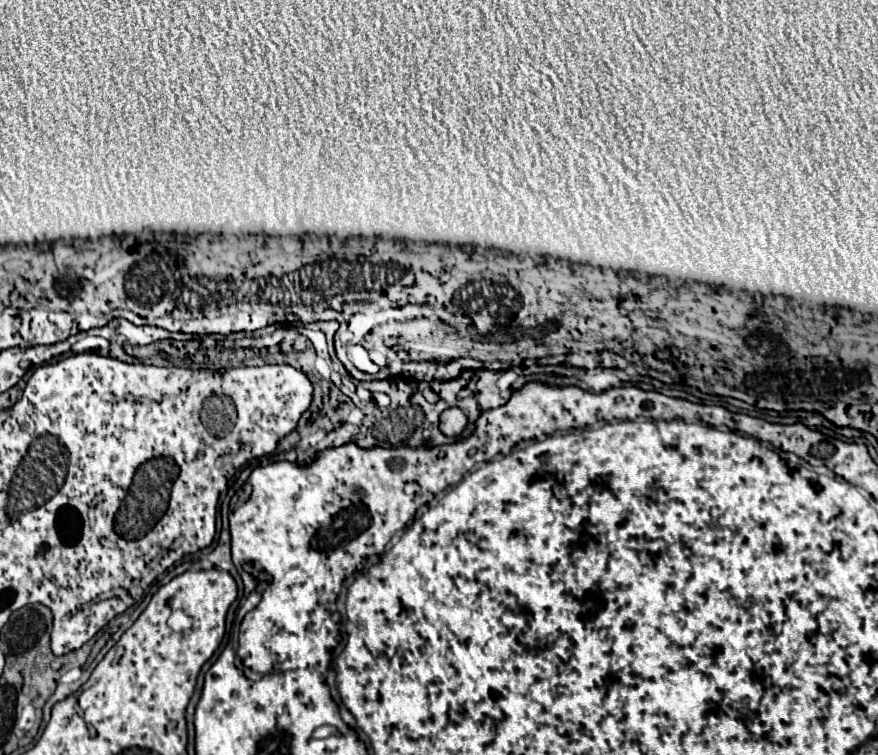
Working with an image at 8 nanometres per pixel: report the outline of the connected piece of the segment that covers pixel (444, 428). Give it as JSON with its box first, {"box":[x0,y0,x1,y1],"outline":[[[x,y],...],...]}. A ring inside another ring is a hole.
{"box":[440,407,466,437],"outline":[[[450,407],[440,415],[440,431],[446,437],[458,437],[466,429],[466,415],[458,407]]]}

